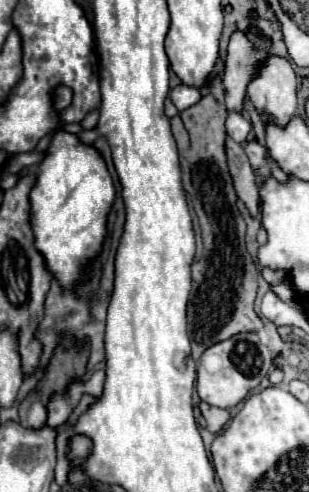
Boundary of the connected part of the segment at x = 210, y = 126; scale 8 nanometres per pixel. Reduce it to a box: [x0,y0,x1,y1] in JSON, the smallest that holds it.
[170,76,262,360]

